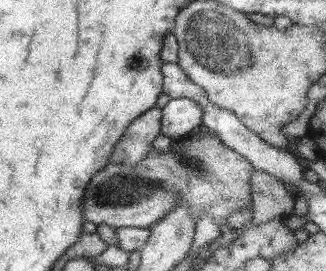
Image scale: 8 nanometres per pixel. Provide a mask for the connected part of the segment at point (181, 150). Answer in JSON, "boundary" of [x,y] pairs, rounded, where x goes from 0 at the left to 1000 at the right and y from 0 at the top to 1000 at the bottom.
{"boundary":[[[613,458],[613,480],[583,506],[531,513],[512,561],[469,561],[460,542],[454,572],[420,609],[353,609],[328,601],[322,616],[294,631],[267,672],[252,712],[245,775],[252,815],[273,815],[304,830],[316,823],[347,841],[417,838],[457,841],[494,808],[531,760],[567,742],[583,771],[589,804],[607,793],[644,793],[666,823],[684,819],[715,782],[758,764],[767,734],[767,631],[770,609],[739,583],[721,557],[696,546],[650,480]]]}

